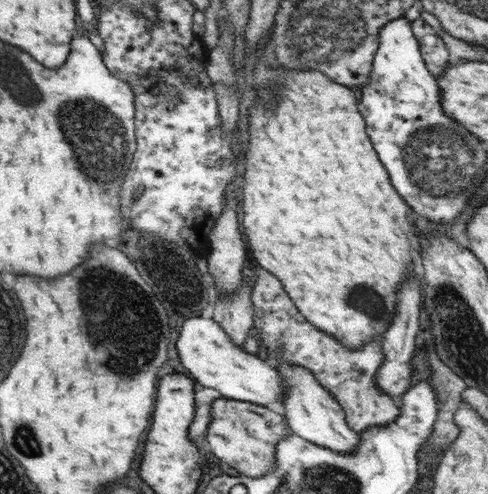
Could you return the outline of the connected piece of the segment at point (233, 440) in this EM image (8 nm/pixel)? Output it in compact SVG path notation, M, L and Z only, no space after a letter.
M218 398L212 402L211 421L206 434L212 454L235 468L241 476L260 478L270 474L270 462L275 462L277 444L285 439L290 429L280 414L250 402Z

